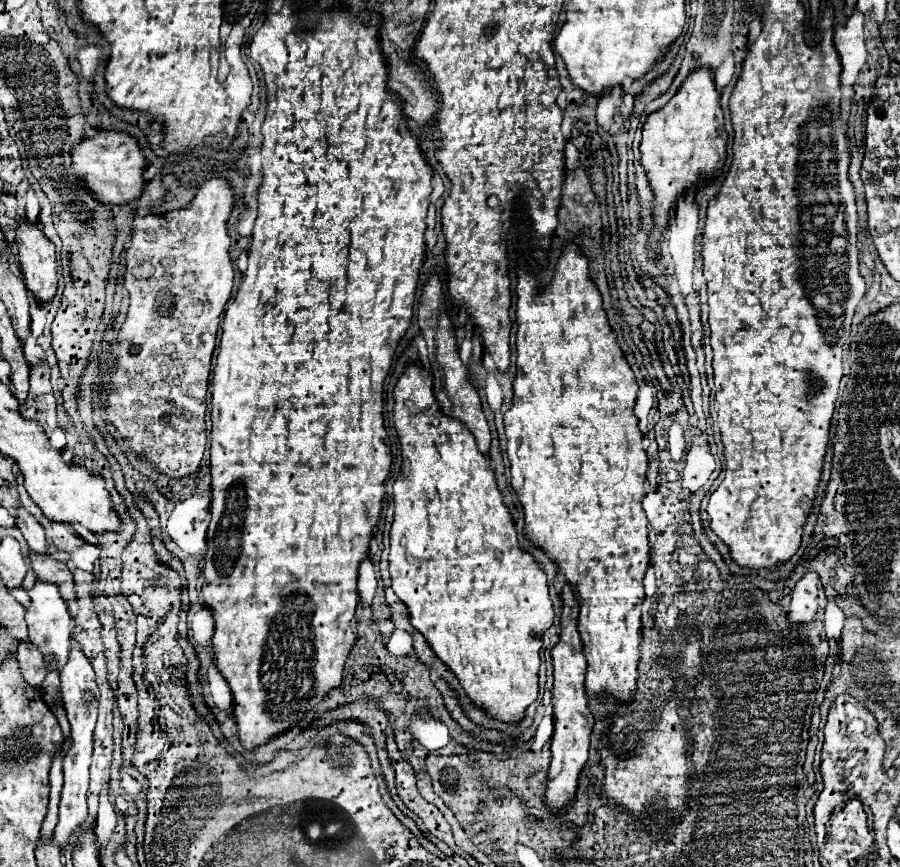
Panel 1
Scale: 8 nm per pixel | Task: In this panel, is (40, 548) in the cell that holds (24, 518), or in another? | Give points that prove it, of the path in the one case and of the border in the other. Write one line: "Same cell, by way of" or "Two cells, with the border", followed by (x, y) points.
Same cell, by way of (30, 524)

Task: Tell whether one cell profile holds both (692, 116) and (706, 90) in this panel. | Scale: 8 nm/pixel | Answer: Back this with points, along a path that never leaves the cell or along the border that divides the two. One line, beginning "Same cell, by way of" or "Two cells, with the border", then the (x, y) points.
Same cell, by way of (694, 115)

